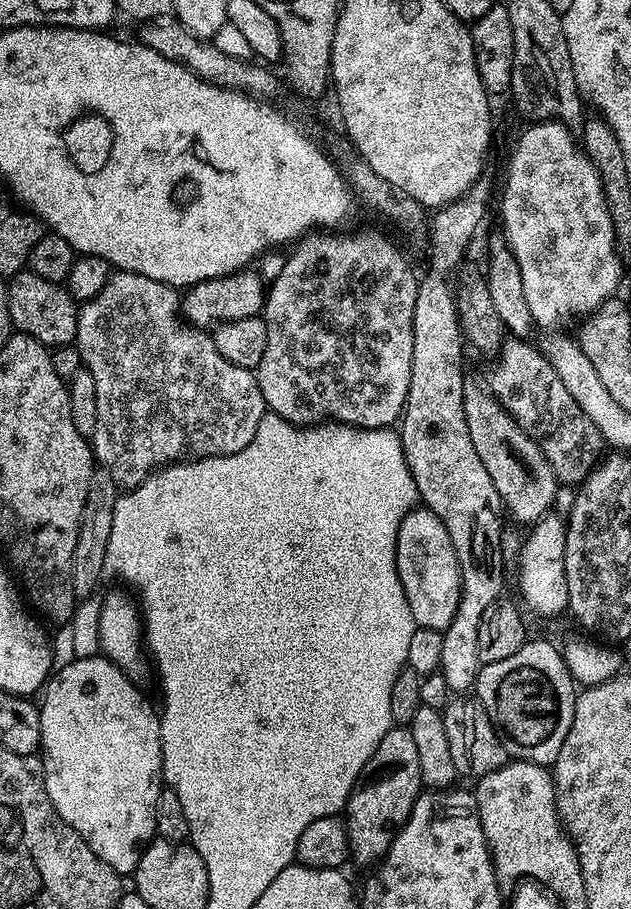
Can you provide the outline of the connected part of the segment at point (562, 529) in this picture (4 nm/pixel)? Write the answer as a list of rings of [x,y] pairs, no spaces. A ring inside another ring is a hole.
[[[549,514],[531,525],[529,536],[523,539],[521,552],[518,557],[520,564],[520,594],[524,598],[523,603],[533,608],[540,616],[556,616],[562,613],[568,606],[568,587],[566,586],[566,534],[568,526],[565,517],[560,514]]]

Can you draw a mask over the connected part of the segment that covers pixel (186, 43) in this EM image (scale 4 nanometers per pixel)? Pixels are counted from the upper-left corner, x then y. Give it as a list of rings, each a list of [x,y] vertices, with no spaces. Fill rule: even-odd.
[[[168,22],[145,23],[141,27],[144,29],[138,36],[139,43],[153,48],[158,54],[162,54],[162,58],[170,58],[174,62],[178,62],[200,79],[211,84],[217,84],[219,88],[230,88],[234,92],[244,92],[248,96],[255,96],[257,100],[265,102],[272,102],[277,99],[275,96],[280,92],[280,80],[274,73],[267,72],[264,69],[267,67],[263,63],[240,60],[237,56],[226,54],[222,50],[218,50],[218,46],[214,42],[199,40],[193,32],[189,32],[179,22],[164,23]]]

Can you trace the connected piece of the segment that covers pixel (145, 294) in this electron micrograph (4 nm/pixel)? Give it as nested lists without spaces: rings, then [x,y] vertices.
[[[117,271],[109,279],[100,293],[93,300],[83,301],[78,308],[78,326],[74,346],[80,351],[80,363],[94,374],[94,386],[98,393],[98,426],[90,437],[92,451],[99,467],[107,469],[116,479],[121,489],[137,488],[147,476],[153,472],[189,458],[206,456],[232,456],[238,450],[250,446],[262,418],[266,415],[266,405],[262,398],[262,390],[256,381],[253,369],[234,366],[222,354],[218,354],[218,346],[211,335],[203,328],[194,328],[182,319],[182,296],[177,289],[169,284],[154,282],[154,278],[146,278],[142,274]]]

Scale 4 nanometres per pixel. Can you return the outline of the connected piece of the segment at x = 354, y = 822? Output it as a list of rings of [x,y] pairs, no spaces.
[[[396,760],[382,764],[390,768],[376,782],[360,784],[348,797],[346,805],[346,823],[348,825],[348,850],[353,861],[360,864],[372,864],[384,859],[388,848],[394,842],[400,827],[408,821],[414,810],[414,802],[420,797],[422,781],[420,772],[412,772],[412,764]]]

